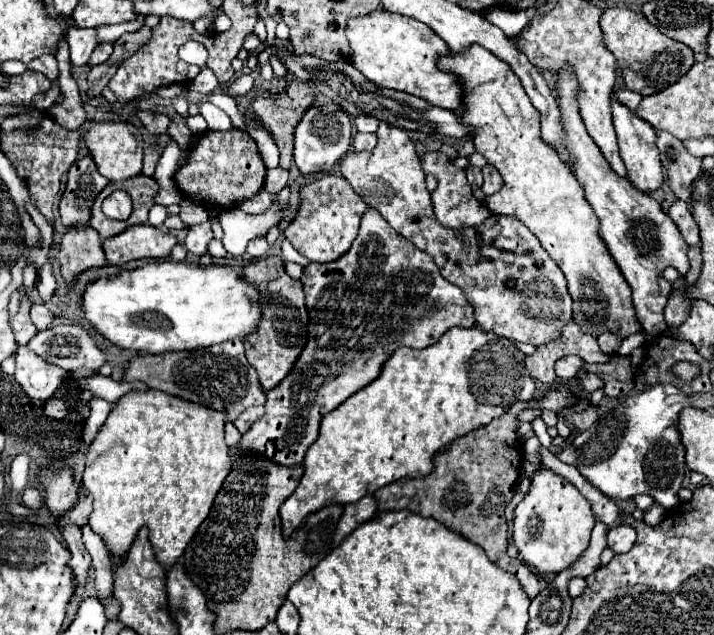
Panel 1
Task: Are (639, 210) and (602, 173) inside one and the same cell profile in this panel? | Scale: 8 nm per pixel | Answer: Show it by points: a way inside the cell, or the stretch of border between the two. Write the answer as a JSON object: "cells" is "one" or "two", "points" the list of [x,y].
{"cells":"one","points":[[632,216]]}

